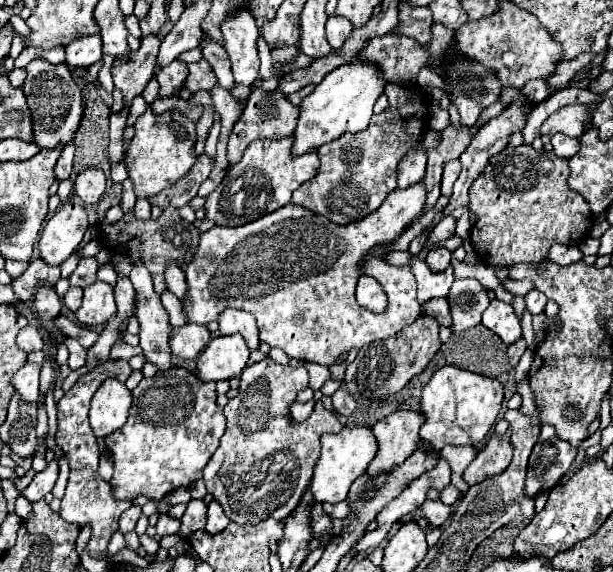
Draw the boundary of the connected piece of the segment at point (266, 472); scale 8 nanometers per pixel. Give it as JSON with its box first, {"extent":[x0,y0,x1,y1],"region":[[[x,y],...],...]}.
{"extent":[203,359,343,523],"region":[[[263,359],[243,369],[239,393],[223,407],[227,429],[217,451],[203,469],[207,491],[221,503],[231,521],[259,523],[263,519],[283,521],[297,509],[303,493],[309,487],[313,465],[319,457],[319,437],[323,433],[337,433],[343,425],[337,417],[315,405],[315,411],[305,423],[291,419],[291,405],[299,391],[307,387],[307,369],[277,365]]]}

